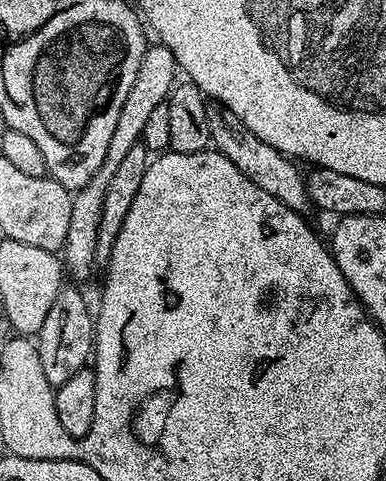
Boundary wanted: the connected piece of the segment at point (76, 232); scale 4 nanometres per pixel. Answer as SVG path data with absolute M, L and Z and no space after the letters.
M155 42L143 51L141 66L137 66L137 78L133 78L133 86L129 86L129 94L125 94L125 103L121 105L121 114L117 117L117 126L113 129L113 138L109 138L109 150L105 150L105 162L97 166L97 174L80 188L74 189L71 205L73 211L69 214L69 234L65 234L65 242L61 249L61 259L66 271L77 280L87 280L91 271L97 268L95 247L97 246L97 228L100 225L101 210L104 207L105 190L116 169L134 144L143 139L145 121L153 115L157 106L165 103L171 95L171 89L177 83L177 73L180 71L175 55L165 45Z

